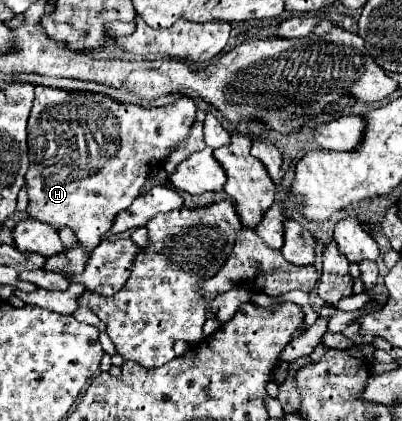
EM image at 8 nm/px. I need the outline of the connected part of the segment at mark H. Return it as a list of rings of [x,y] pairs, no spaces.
[[[35,88],[35,100],[27,124],[29,144],[29,170],[27,170],[27,213],[55,230],[63,226],[71,228],[87,254],[101,242],[101,234],[109,230],[117,212],[129,208],[145,184],[149,170],[163,160],[173,146],[189,136],[189,128],[195,122],[195,104],[189,98],[177,98],[165,108],[141,108],[131,104],[119,104],[101,94],[65,92],[57,88]]]

